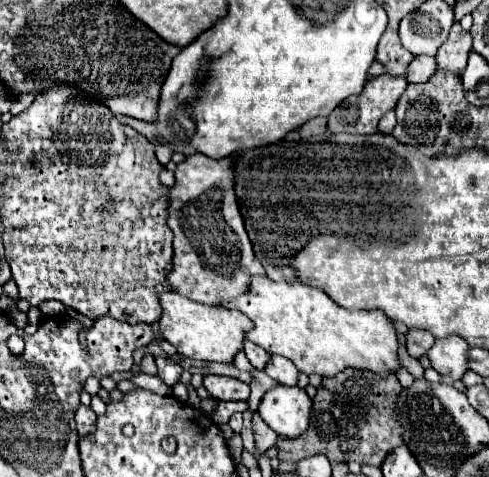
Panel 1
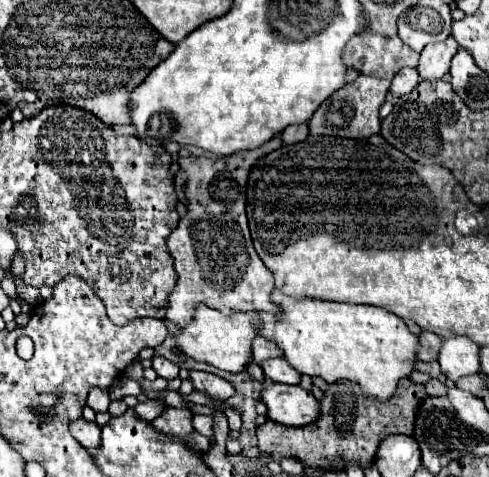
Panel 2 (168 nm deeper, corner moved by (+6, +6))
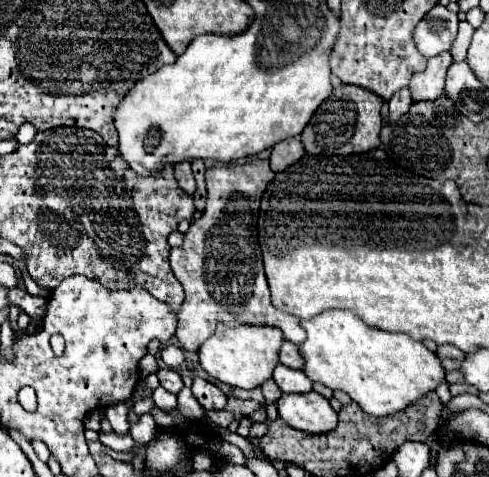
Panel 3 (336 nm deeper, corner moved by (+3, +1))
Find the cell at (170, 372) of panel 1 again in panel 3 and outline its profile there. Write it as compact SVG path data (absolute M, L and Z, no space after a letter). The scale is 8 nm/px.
M166 368L166 370L158 370L156 374L158 374L158 378L160 378L160 384L162 384L162 386L164 386L168 392L178 394L178 392L184 388L182 378L180 378L180 374L178 374L176 370Z

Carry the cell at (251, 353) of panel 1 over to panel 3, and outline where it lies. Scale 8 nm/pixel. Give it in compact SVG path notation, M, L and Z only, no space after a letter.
M284 342L282 344L282 350L280 350L280 362L288 368L296 368L296 370L302 370L304 368L304 358L298 350L296 344L292 342Z

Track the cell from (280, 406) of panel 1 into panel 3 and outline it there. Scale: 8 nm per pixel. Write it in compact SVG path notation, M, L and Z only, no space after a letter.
M314 390L306 394L282 394L276 404L282 420L308 434L326 434L338 424L330 402Z

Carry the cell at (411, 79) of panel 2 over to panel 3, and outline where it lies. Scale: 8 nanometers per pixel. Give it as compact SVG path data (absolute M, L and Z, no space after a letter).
M408 88L404 90L398 90L392 100L388 102L390 104L390 114L388 114L388 122L396 122L400 116L404 116L412 104L412 98L408 94Z

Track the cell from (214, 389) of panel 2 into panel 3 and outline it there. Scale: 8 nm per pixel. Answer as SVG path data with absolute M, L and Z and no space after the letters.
M194 378L192 392L204 410L224 410L224 406L226 406L224 392L204 378Z

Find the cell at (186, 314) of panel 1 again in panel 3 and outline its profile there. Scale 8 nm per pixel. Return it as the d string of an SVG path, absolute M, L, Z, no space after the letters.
M220 324L216 332L200 346L198 356L202 368L216 380L236 386L236 388L258 388L262 386L268 378L272 378L272 372L276 368L280 346L284 342L284 336L278 328L272 326L236 326L228 328Z

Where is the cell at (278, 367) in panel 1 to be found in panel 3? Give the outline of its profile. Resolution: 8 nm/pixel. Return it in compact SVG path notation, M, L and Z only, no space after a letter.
M278 364L274 370L274 380L282 392L288 394L302 394L312 390L312 380L302 370L292 370L288 366Z

